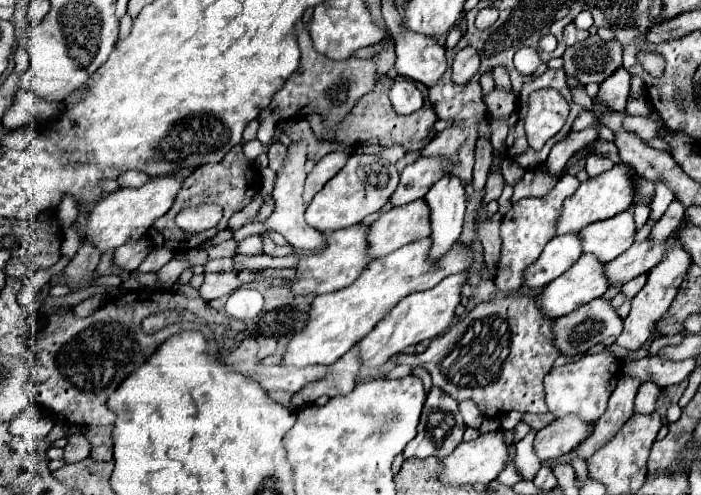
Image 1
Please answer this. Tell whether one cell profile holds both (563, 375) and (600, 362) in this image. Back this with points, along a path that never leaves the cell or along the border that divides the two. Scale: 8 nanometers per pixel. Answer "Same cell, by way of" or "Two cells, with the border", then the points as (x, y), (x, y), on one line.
Same cell, by way of (586, 371)

